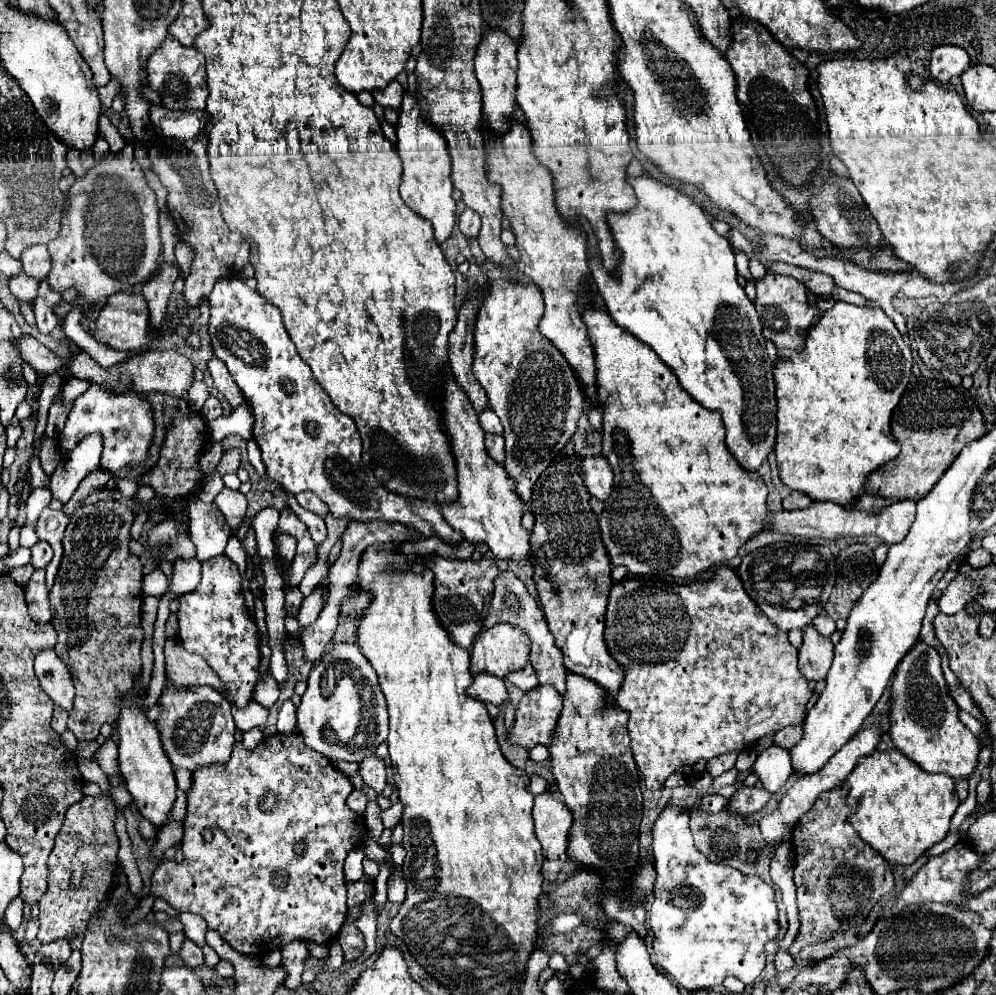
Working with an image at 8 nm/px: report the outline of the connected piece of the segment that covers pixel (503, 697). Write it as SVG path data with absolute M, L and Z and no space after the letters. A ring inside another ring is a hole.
M480 673L474 677L474 683L468 687L468 695L474 699L480 699L484 703L492 705L506 705L508 703L508 689L504 685L504 679L492 677L488 673Z

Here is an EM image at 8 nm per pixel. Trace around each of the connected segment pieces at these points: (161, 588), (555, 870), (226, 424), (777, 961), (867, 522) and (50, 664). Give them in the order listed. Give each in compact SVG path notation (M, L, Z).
M160 569L150 571L150 573L144 575L144 579L142 579L142 593L144 593L144 595L154 595L154 597L160 599L160 597L164 595L166 587L168 587L168 579L166 579L166 575L164 575Z
M548 791L534 797L534 825L536 837L542 845L542 877L556 881L564 863L568 861L568 841L572 827L572 813L568 807L554 799Z
M242 403L238 409L234 409L230 413L230 417L224 417L222 421L212 421L212 433L210 433L210 441L218 443L222 441L226 435L240 435L242 439L250 439L252 437L252 423L254 417L250 413L250 407L246 403Z
M780 951L780 953L776 953L776 957L774 957L774 967L776 967L776 973L788 971L792 965L794 965L794 959L792 959L792 955L790 955L788 951Z
M586 279L578 293L578 307L596 357L596 389L598 403L602 407L602 455L608 459L616 475L614 493L608 499L610 503L604 505L600 515L602 539L612 565L624 565L628 567L630 577L640 579L696 577L712 565L732 559L740 545L762 529L772 529L800 539L874 535L888 545L900 543L906 537L916 515L916 499L896 501L880 509L880 513L864 513L830 501L814 501L810 507L798 511L770 511L766 503L768 489L762 477L758 473L744 471L732 453L728 453L720 413L712 413L702 405L696 405L696 401L680 389L676 373L672 373L672 369L668 369L668 365L664 365L664 361L660 361L648 345L632 337L632 333L620 329L604 307L602 297L592 289L592 281Z
M54 649L40 651L34 659L34 671L42 689L48 693L48 697L56 705L70 711L72 699L74 699L74 685L66 665L60 661L56 651Z

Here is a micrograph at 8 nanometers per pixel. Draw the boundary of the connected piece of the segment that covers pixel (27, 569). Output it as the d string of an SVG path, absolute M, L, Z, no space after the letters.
M30 563L28 565L22 565L22 567L16 567L16 569L10 569L10 577L16 583L20 583L20 585L26 585L28 579L32 577L32 573L34 573L34 567Z

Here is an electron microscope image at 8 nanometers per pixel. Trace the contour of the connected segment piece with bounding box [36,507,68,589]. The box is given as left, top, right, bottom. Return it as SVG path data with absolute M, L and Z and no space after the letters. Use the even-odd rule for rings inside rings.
M50 507L42 511L38 525L36 525L36 535L44 541L48 541L54 549L52 563L46 567L46 587L50 589L62 559L62 537L64 537L64 523L68 523L68 517L62 511L52 511Z

